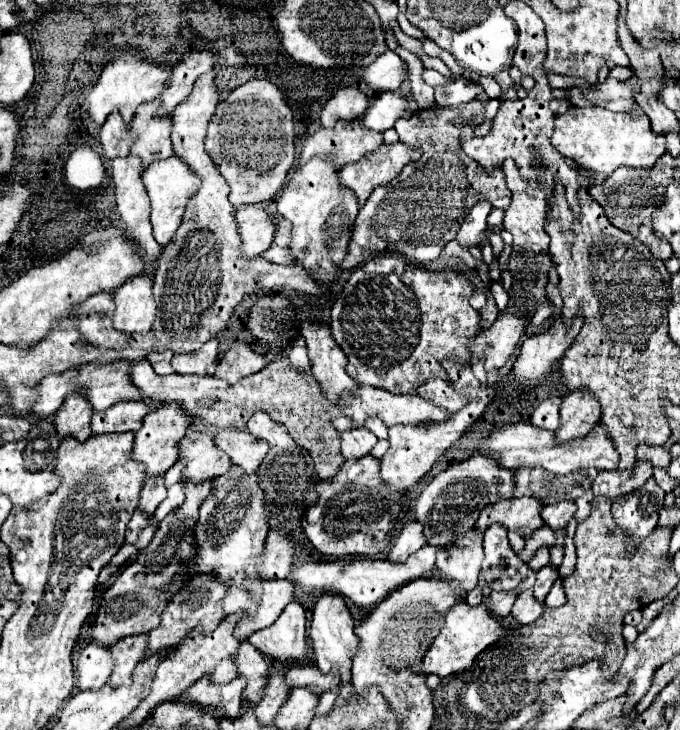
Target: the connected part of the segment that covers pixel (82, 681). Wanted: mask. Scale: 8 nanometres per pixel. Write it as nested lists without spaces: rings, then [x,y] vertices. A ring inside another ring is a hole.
[[[88,644],[78,656],[78,688],[98,690],[112,674],[112,656],[108,648]]]

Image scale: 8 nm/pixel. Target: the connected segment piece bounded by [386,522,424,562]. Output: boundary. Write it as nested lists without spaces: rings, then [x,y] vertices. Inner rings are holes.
[[[412,522],[406,524],[406,528],[400,532],[400,536],[396,538],[396,544],[392,546],[392,550],[388,552],[386,560],[390,562],[404,562],[408,560],[410,554],[414,554],[420,546],[424,546],[424,534],[420,532],[420,524]]]

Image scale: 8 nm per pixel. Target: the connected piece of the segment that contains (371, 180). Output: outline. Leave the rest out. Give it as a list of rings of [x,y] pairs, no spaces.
[[[398,142],[394,146],[380,146],[364,160],[348,164],[348,168],[340,172],[340,182],[356,194],[358,206],[364,206],[376,186],[390,184],[412,160],[420,160],[420,152],[408,148],[406,144]]]

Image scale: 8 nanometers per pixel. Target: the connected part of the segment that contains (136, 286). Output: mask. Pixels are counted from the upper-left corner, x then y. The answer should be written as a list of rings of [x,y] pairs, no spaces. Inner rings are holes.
[[[152,276],[128,278],[114,292],[114,318],[112,326],[126,334],[146,334],[156,314],[156,302],[152,298]]]

